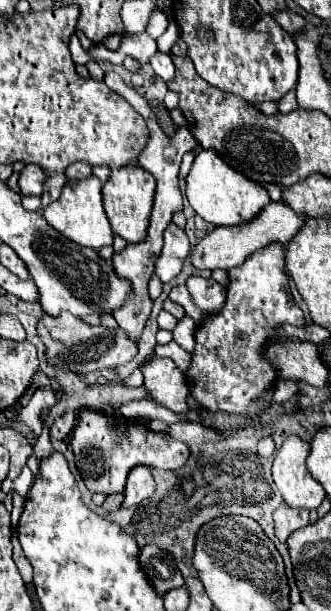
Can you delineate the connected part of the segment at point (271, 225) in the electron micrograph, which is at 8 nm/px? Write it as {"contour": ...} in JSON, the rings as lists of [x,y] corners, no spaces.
{"contour":[[[269,203],[253,221],[237,225],[237,227],[215,227],[211,233],[207,233],[193,249],[191,253],[191,265],[197,269],[223,269],[229,271],[237,265],[241,265],[251,253],[263,249],[271,241],[283,241],[287,245],[291,237],[297,233],[297,229],[305,223],[305,217],[297,215],[293,209],[289,209],[283,203]]]}

